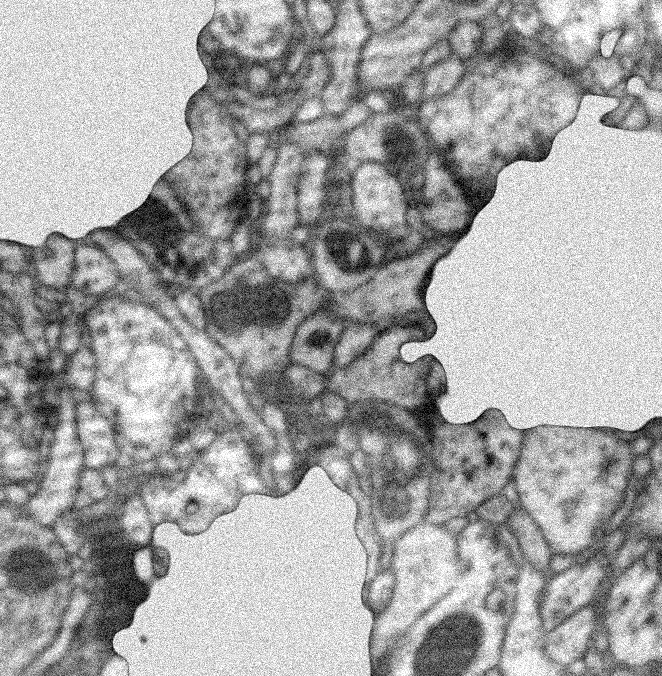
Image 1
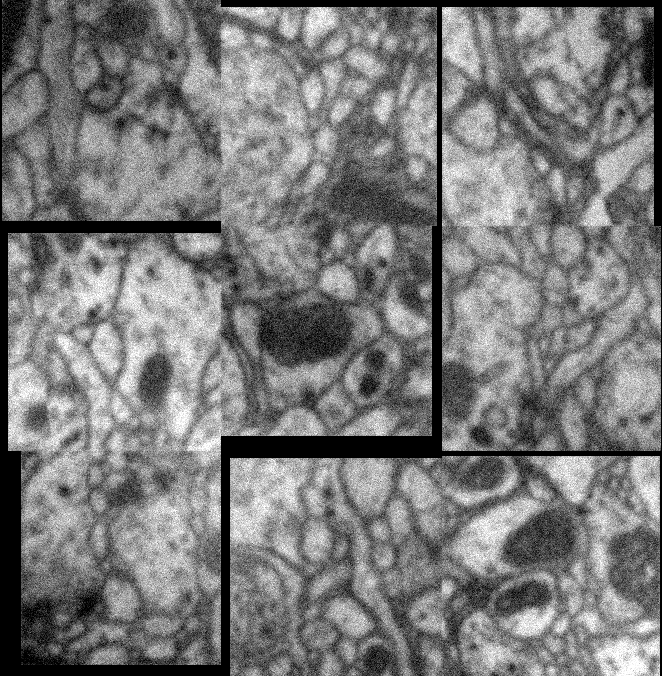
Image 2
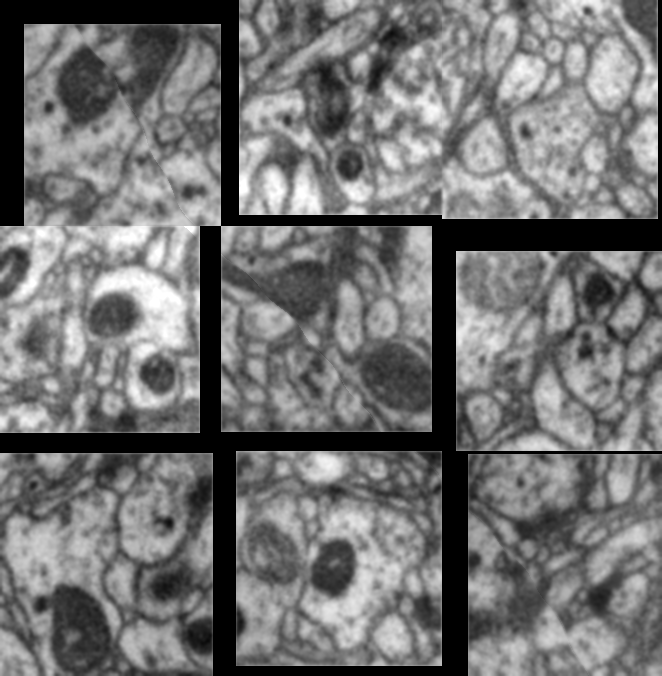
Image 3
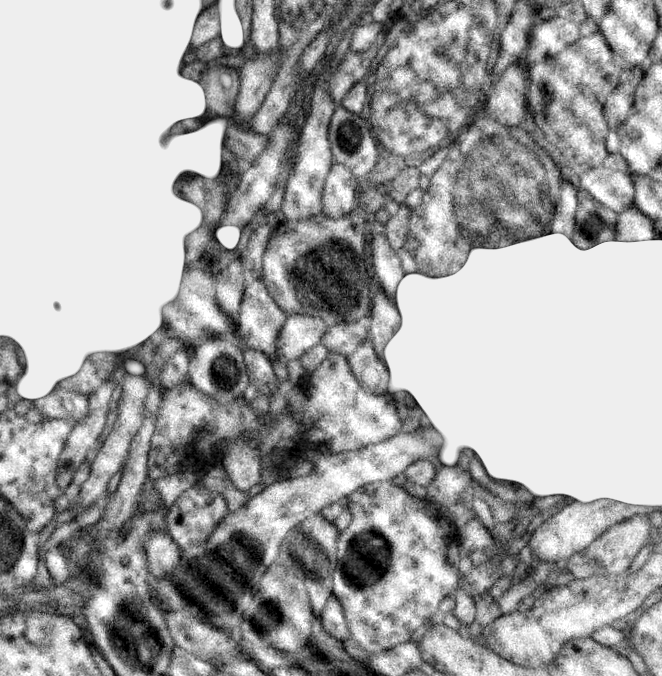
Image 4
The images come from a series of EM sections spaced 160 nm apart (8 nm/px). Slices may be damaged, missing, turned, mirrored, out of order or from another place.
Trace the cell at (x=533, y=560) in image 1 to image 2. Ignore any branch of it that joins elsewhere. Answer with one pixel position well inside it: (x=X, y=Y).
(x=106, y=349)

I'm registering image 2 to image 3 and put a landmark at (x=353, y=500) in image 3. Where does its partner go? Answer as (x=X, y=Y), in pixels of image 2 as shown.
(x=154, y=480)

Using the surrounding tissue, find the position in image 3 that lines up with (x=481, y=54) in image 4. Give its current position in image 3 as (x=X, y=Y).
(x=463, y=84)

